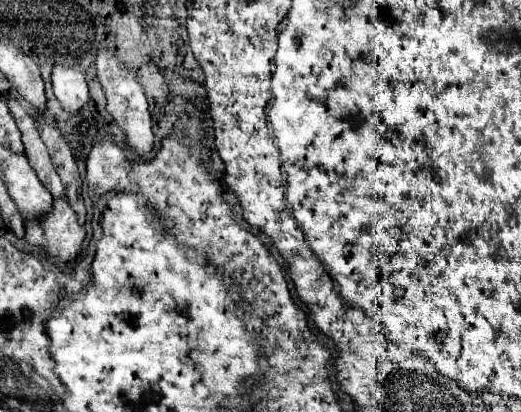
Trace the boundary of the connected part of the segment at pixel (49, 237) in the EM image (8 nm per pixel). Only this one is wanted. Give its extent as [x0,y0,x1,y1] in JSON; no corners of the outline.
[25,199,85,263]

